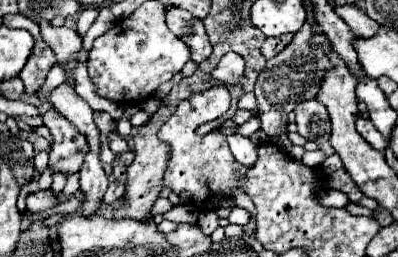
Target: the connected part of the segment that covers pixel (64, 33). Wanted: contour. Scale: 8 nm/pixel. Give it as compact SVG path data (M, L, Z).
M39 20L39 28L41 28L41 36L43 40L51 46L51 50L55 52L57 56L57 62L61 62L67 70L67 82L71 86L75 86L73 78L71 78L71 70L77 66L77 62L69 60L69 56L73 56L77 50L81 50L81 36L75 32L75 28L67 28L67 26L61 26L61 28L55 28L49 20Z

